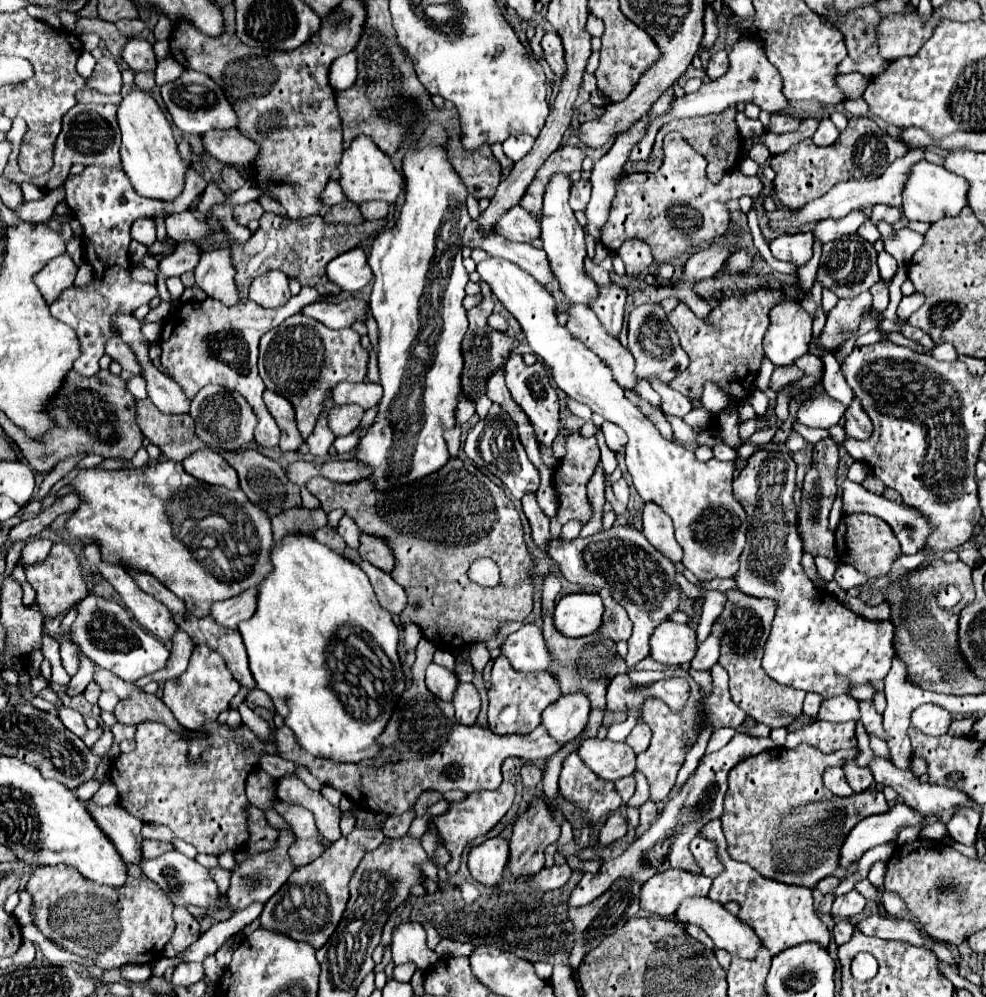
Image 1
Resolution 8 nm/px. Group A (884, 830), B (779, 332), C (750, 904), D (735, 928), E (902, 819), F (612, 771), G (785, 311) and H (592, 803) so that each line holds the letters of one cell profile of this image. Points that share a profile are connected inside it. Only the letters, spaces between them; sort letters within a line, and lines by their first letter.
A E
B G
C
D
F
H

